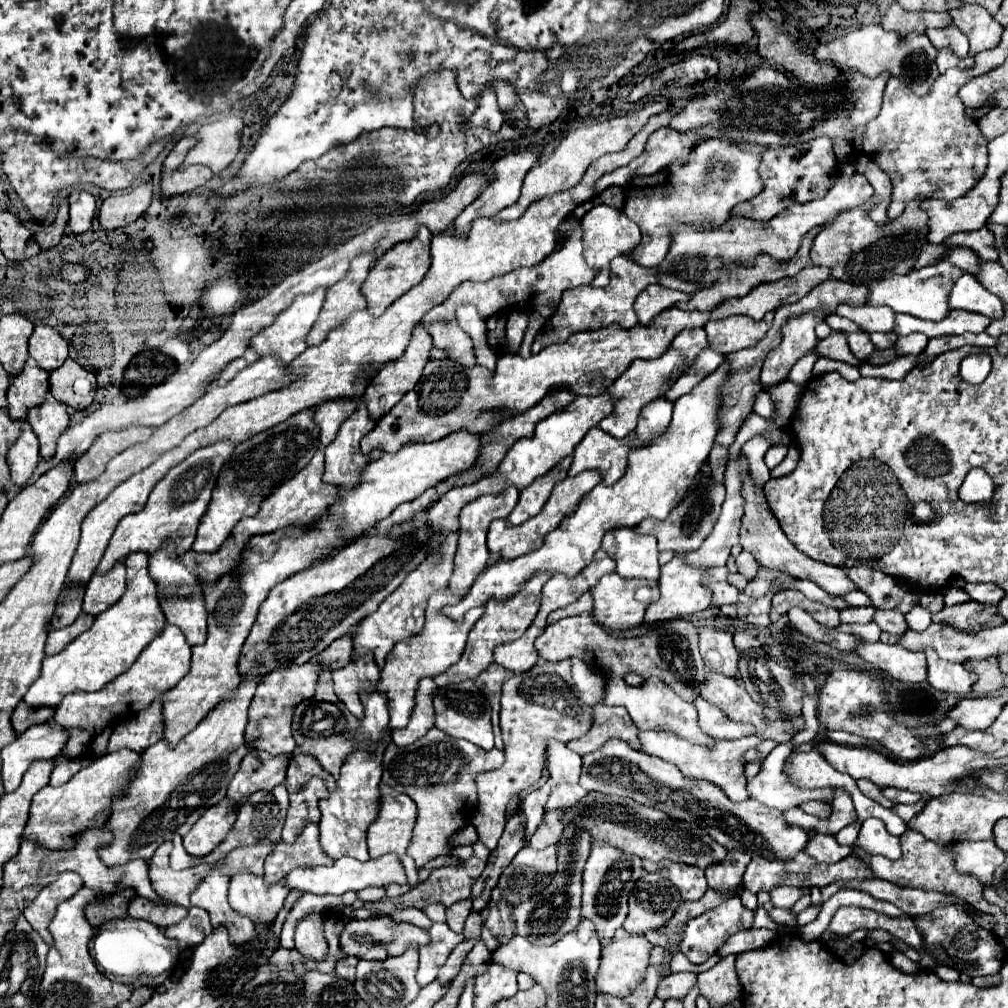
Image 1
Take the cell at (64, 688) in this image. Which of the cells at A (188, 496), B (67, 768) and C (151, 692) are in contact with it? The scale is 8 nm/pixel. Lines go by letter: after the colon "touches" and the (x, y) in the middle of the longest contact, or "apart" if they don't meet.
A: touches (136, 550)
B: apart
C: touches (117, 675)

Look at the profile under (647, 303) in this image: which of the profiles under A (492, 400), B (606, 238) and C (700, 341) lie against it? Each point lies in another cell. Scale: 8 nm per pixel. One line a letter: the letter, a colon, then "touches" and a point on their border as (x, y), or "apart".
A: touches (655, 315)
B: apart
C: apart

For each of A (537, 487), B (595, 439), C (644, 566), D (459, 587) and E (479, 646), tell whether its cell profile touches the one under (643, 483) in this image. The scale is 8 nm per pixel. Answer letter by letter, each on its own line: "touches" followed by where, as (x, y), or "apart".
A: apart
B: touches (622, 474)
C: touches (614, 528)
D: touches (474, 582)
E: touches (512, 596)

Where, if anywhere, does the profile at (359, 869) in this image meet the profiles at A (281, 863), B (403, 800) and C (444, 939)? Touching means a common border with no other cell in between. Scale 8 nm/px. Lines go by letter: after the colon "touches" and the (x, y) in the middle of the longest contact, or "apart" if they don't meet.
A: touches (309, 867)
B: touches (399, 860)
C: apart

